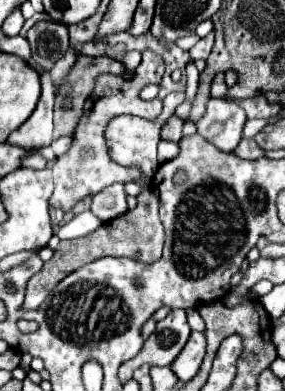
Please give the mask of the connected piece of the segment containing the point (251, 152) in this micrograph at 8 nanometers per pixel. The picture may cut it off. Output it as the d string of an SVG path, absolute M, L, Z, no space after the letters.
M242 139L232 153L236 157L240 157L240 159L258 159L258 157L264 157L264 151L256 145L254 139Z

